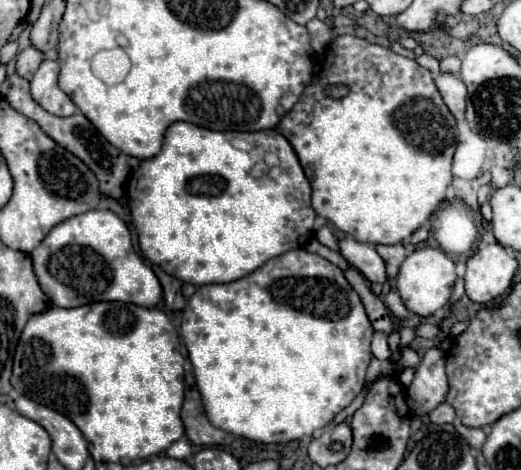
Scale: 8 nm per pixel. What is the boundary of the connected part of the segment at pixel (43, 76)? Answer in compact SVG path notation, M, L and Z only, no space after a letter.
M45 59L37 73L31 79L31 97L49 113L53 115L73 115L77 111L75 103L59 89L57 85L57 73L59 73L59 63Z

